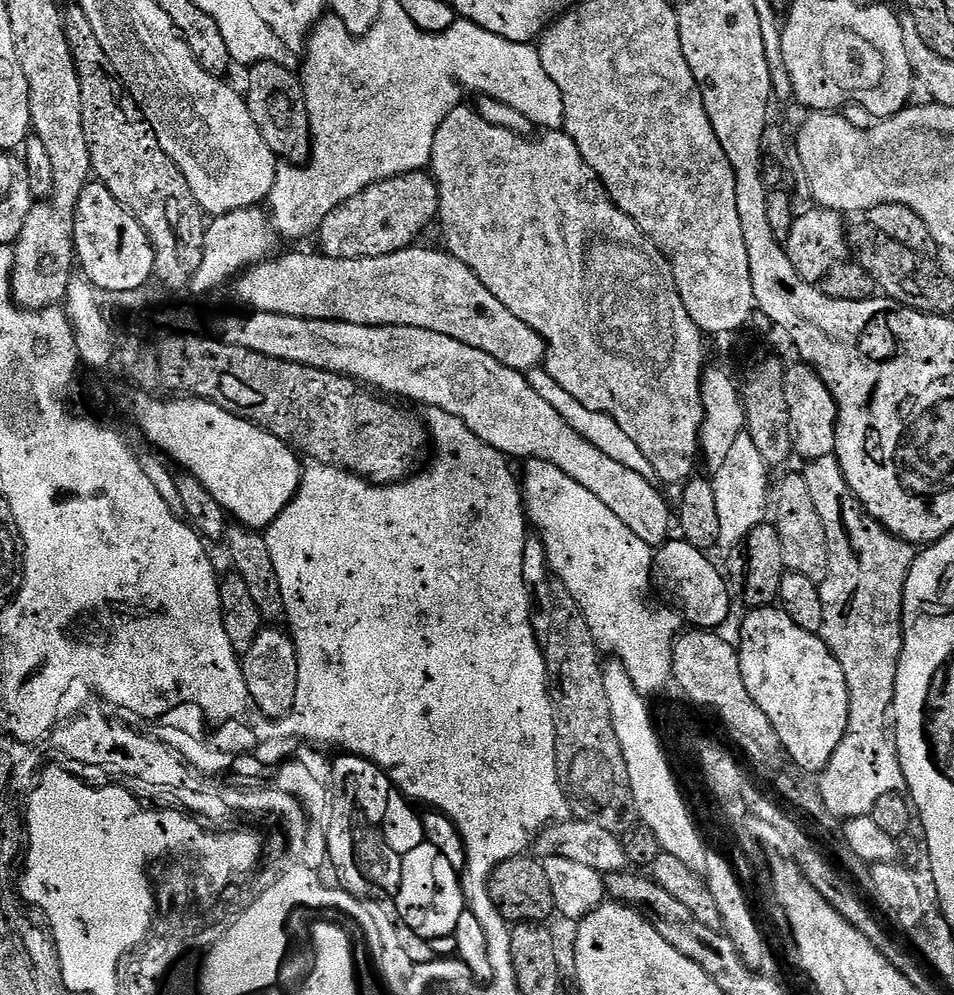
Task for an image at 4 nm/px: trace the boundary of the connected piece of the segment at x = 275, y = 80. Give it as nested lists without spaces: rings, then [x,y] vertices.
[[[262,61],[251,65],[248,72],[246,99],[250,118],[266,144],[276,155],[277,161],[303,165],[312,153],[312,135],[308,125],[308,111],[304,105],[304,94],[297,73],[273,61]]]

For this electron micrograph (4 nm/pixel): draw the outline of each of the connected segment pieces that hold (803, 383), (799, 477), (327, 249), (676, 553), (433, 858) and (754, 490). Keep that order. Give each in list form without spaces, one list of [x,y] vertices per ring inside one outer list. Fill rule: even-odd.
[[[796,362],[784,374],[786,406],[789,408],[787,438],[791,443],[791,451],[801,456],[801,461],[817,460],[833,455],[836,450],[836,403],[822,378],[808,364]]]
[[[799,471],[782,477],[777,488],[775,485],[774,512],[775,508],[774,523],[782,542],[785,569],[794,574],[802,574],[802,578],[810,578],[810,582],[820,585],[830,570],[830,550],[826,546],[826,530],[822,530],[822,518],[818,518],[818,510],[814,510],[806,478]]]
[[[427,171],[408,172],[405,176],[395,176],[389,180],[383,180],[372,184],[366,190],[354,194],[346,202],[342,202],[320,224],[318,237],[320,236],[319,251],[325,256],[336,259],[362,259],[370,256],[394,254],[403,248],[413,247],[416,240],[424,232],[428,223],[437,219],[440,210],[440,199],[436,182]]]
[[[682,538],[669,539],[655,549],[652,578],[680,603],[678,611],[687,623],[688,620],[692,623],[689,625],[693,629],[716,630],[719,624],[727,622],[734,605],[734,596],[725,573],[721,569],[719,572],[704,556],[707,555],[701,549],[690,546]]]
[[[420,850],[420,852],[412,852],[406,856],[402,872],[404,872],[404,884],[402,884],[403,931],[431,942],[439,942],[438,940],[443,936],[451,937],[456,931],[459,919],[466,911],[464,885],[459,880],[459,871],[449,869],[447,861],[443,860],[443,857],[436,856],[436,852],[428,850],[428,854],[426,854],[426,850],[424,850],[424,854],[422,854],[422,850]],[[418,876],[420,876],[420,882],[418,882]],[[434,918],[438,918],[440,924],[432,926]]]
[[[742,435],[734,442],[726,462],[714,473],[712,489],[714,502],[718,502],[718,545],[721,549],[735,549],[744,543],[744,539],[760,524],[765,523],[764,511],[770,508],[770,468],[764,463],[762,455],[749,436]]]

